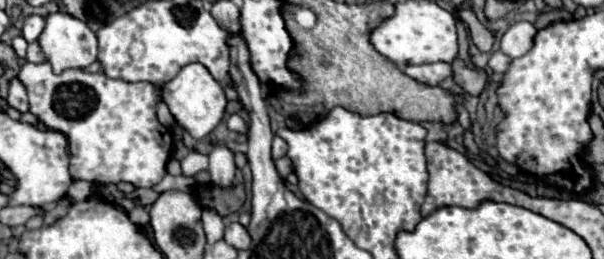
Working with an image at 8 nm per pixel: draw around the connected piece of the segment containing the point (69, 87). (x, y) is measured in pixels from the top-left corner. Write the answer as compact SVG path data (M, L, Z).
M47 61L43 63L25 63L17 75L29 95L29 111L37 115L49 129L63 133L69 141L71 157L71 177L91 181L95 185L103 183L133 183L135 187L155 187L165 177L165 167L171 157L173 137L169 129L157 121L157 103L159 95L151 83L127 83L121 79L109 79L101 73L87 73L83 69L65 69L63 73L53 73Z

